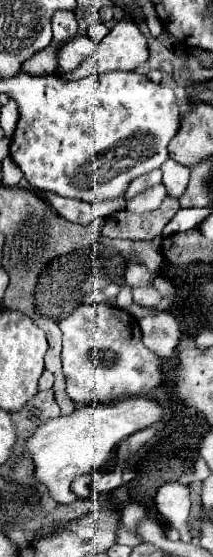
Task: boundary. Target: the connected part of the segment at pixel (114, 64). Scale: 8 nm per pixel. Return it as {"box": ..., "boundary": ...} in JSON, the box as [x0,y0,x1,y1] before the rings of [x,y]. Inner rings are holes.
{"box":[61,21,149,81],"boundary":[[[121,21],[97,45],[91,57],[87,57],[75,71],[61,73],[61,79],[75,81],[93,73],[135,71],[147,59],[149,59],[149,49],[143,33],[135,27],[133,21]]]}

